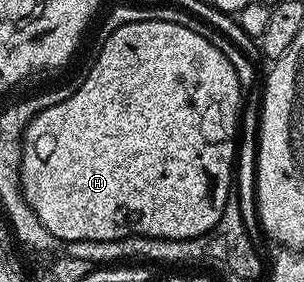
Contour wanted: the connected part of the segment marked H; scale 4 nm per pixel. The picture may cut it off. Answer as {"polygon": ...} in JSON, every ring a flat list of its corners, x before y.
{"polygon":[[167,18,135,20,126,26,118,26,118,30,107,33,103,38,104,45,101,46,88,77,76,84,74,94,37,113,24,132,20,180,25,200,37,215,45,233,49,237,57,236,63,242,109,240,127,236,167,240,198,238,210,231,218,218,222,218,222,210,230,199,231,192,228,191,232,188,232,164,234,168,238,160,238,125,242,120,242,89,238,74,234,74,230,62,224,57,222,50,214,46,214,42,206,42,206,38,194,34,194,30,186,30,186,26,178,26]]}

